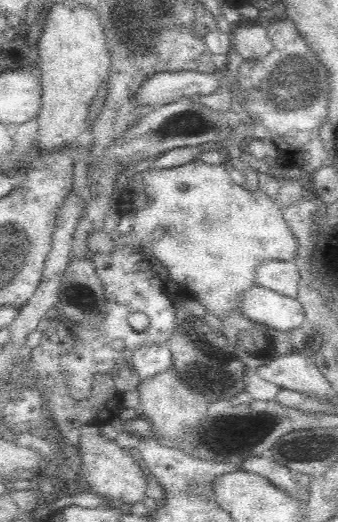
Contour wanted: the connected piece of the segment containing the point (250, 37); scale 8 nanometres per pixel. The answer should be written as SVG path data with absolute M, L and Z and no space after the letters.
M239 23L233 26L231 32L232 50L240 53L244 60L252 62L266 57L272 51L271 38L267 28L259 25L246 26Z

